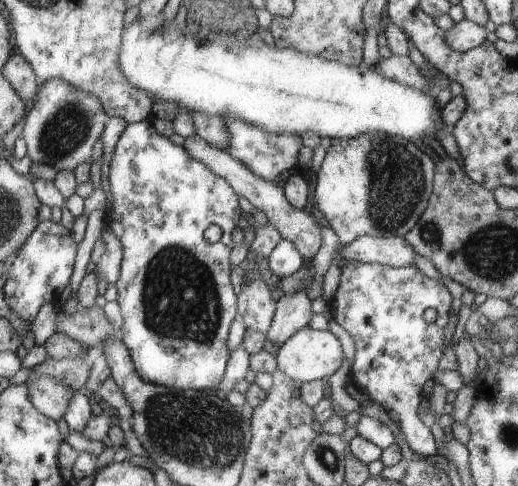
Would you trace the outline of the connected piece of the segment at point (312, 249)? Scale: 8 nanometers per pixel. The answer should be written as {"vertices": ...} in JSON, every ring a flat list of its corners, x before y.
{"vertices":[[196,134,188,136,184,140,186,152,190,152,190,156,194,156,196,160,200,160,202,164,206,164,208,168,216,172,218,176,228,181,237,193,241,193,254,208,258,208,268,217,268,223,276,227,283,240,292,242,303,258,313,258,318,254,322,246,322,232,320,223,306,210,298,210,290,204,290,200,286,197,285,190,276,180,264,180,260,176,254,174,254,170,250,170,244,162,236,160,230,154,222,149,216,148,214,145,202,140]]}

